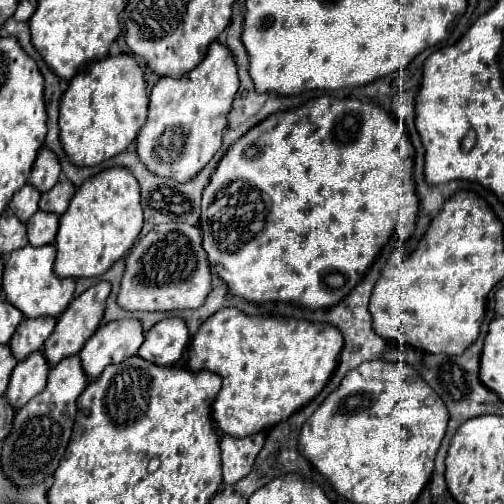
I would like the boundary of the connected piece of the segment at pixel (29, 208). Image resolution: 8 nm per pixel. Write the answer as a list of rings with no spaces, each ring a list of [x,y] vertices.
[[[25,185],[21,191],[17,191],[13,195],[13,201],[9,203],[9,207],[17,215],[17,219],[25,223],[39,209],[37,207],[39,197],[41,197],[41,193],[37,189],[31,189],[31,185]]]

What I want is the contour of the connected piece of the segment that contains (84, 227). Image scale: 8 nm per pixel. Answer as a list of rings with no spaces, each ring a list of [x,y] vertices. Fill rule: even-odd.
[[[105,169],[89,177],[73,195],[69,209],[59,217],[55,241],[57,259],[53,271],[57,277],[97,277],[119,261],[135,243],[143,227],[143,209],[139,203],[139,185],[129,169]]]

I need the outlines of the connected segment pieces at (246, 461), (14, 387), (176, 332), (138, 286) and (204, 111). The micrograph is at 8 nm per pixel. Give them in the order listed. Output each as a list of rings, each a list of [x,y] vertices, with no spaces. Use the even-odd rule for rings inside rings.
[[[253,433],[247,437],[225,435],[221,439],[223,485],[233,485],[251,471],[257,453],[263,449],[263,443],[265,443],[263,433]]]
[[[31,353],[25,361],[21,361],[13,373],[7,387],[7,401],[13,409],[21,409],[29,399],[39,395],[47,385],[49,363],[45,361],[43,353]]]
[[[163,319],[145,333],[145,341],[139,347],[139,357],[155,365],[173,365],[181,359],[189,343],[189,331],[181,319]]]
[[[189,223],[157,225],[125,257],[117,305],[125,311],[197,309],[211,291],[211,267],[201,247],[201,231]]]
[[[213,43],[205,59],[181,79],[161,77],[149,95],[149,117],[137,135],[137,155],[159,177],[185,183],[219,151],[227,127],[229,105],[237,91],[237,65],[221,43]]]

